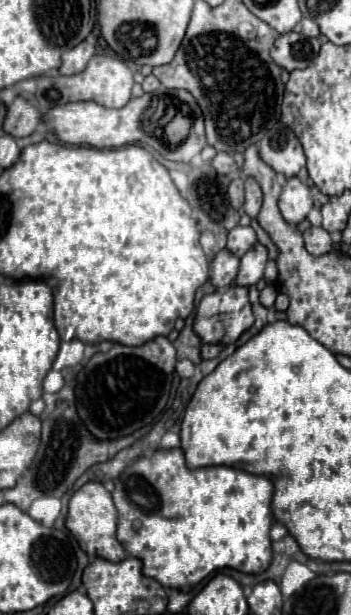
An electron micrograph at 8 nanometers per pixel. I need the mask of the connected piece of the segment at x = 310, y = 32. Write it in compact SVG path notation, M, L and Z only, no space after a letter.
M302 19L296 27L294 27L294 31L298 31L298 33L302 33L302 35L306 35L306 37L318 37L320 35L320 29L318 29L318 25L312 21L312 19Z

